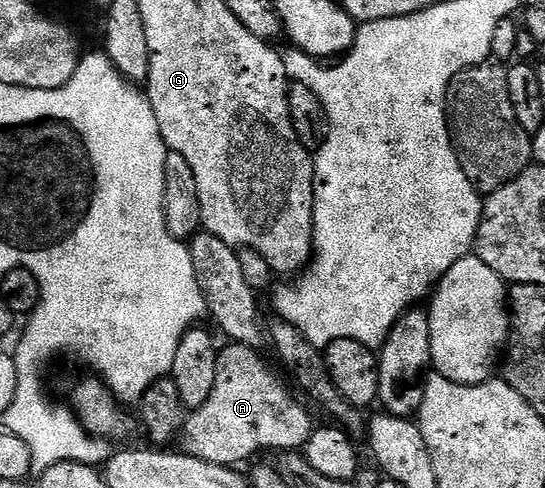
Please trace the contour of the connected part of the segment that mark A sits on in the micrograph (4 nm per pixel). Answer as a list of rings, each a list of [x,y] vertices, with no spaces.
[[[232,342],[220,350],[214,392],[210,392],[210,400],[202,408],[189,413],[182,435],[183,453],[210,464],[236,468],[259,450],[296,452],[308,443],[314,429],[311,416],[256,353],[241,342]]]

